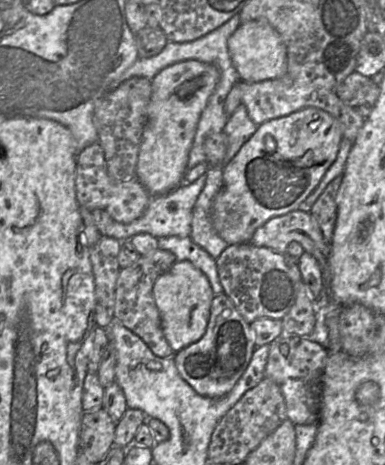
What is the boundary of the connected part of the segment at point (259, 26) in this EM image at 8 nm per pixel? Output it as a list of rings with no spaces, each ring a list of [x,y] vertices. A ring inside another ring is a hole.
[[[265,20],[241,24],[229,37],[227,48],[239,81],[257,83],[277,79],[287,71],[285,44],[277,31]]]

